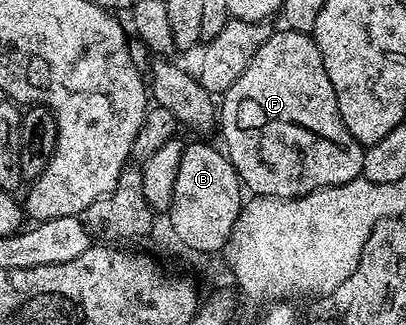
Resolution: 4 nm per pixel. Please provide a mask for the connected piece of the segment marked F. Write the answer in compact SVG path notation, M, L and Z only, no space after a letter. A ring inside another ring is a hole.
M273 30L268 40L254 53L246 70L223 92L221 99L224 100L218 103L218 132L224 138L222 147L241 184L247 190L249 187L253 196L297 199L320 187L337 187L346 181L361 178L364 151L352 151L353 144L340 120L336 94L326 77L320 50L305 32Z

